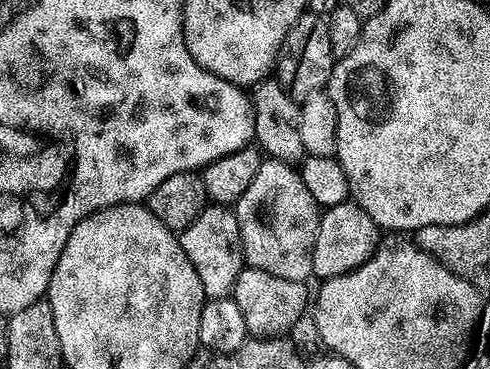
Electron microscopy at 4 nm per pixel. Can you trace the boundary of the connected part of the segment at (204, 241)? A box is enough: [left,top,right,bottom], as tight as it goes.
[180,205,246,299]

